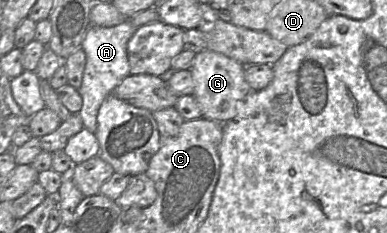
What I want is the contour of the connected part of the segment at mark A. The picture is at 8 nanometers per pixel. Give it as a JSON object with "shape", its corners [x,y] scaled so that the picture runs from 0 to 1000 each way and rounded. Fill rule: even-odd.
{"shape":[[[331,86],[292,112],[256,116],[235,107],[209,193],[222,236],[222,279],[212,361],[202,395],[212,416],[212,464],[204,502],[222,554],[245,571],[251,558],[251,489],[269,425],[336,322],[336,283],[328,232],[328,185],[357,116]]]}

